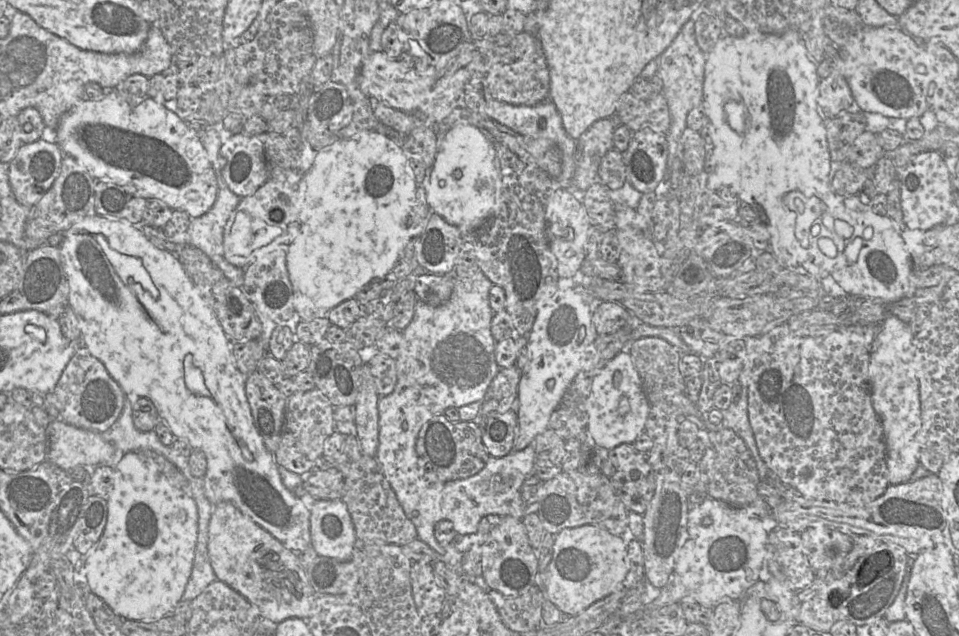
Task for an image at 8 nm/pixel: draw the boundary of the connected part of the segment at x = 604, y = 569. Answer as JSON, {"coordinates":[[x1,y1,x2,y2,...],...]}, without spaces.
{"coordinates":[[590,524,565,528,554,536,553,555,546,571,545,599,550,600,563,613,576,615,594,602,624,588,629,572,627,544,621,536]]}

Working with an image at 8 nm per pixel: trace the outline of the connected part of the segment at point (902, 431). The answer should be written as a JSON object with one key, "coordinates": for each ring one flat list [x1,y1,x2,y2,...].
{"coordinates":[[888,314,873,341,869,364,871,401,881,423,886,445,888,481,891,485,910,481,919,465,916,434,922,424,919,380,914,362,914,335,910,325]]}

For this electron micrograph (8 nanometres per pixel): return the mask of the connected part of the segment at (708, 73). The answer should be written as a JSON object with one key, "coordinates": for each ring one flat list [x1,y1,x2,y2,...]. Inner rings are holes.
{"coordinates":[[788,30,783,34,765,34,761,32,747,32,742,37,722,35,714,48,706,54,703,100,702,105,711,124,711,139,716,158,716,169,708,176,705,189,717,193,720,189,728,187,734,189,741,204,750,204,760,209,761,221,767,226,770,234,770,246,777,259,788,269,795,273,807,274,804,265,806,262,814,264,814,258,807,252,809,235,819,235,822,215,827,212,826,206,835,206,845,203,847,197,835,193,831,187,830,174,833,162,830,157,827,142,826,120,819,111,820,78,817,74,817,63,809,56,801,36,795,30]]}

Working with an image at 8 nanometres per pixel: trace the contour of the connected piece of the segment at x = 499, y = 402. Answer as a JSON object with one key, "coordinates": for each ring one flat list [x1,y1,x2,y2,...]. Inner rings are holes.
{"coordinates":[[515,366,500,368,483,399,480,401,480,417,490,412,505,413,517,397,521,371]]}

